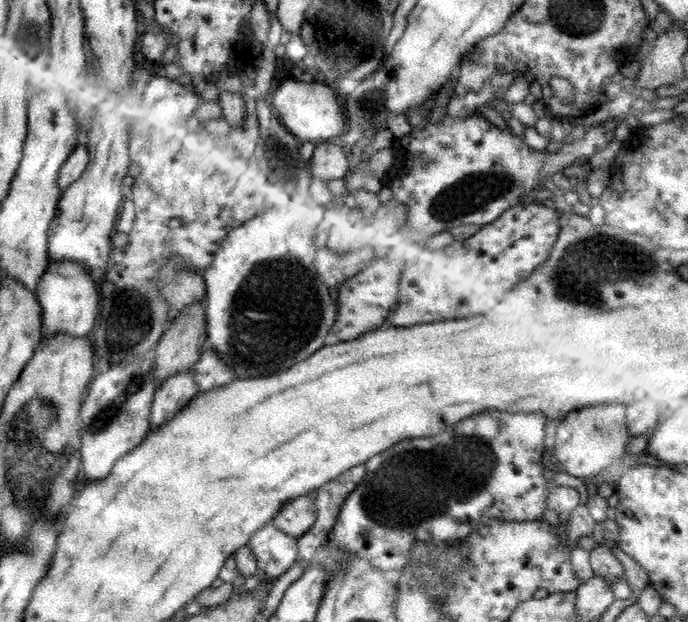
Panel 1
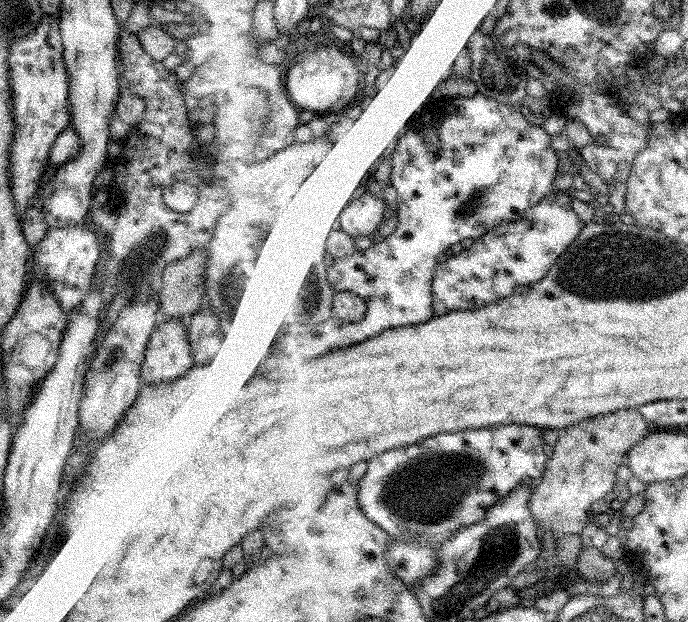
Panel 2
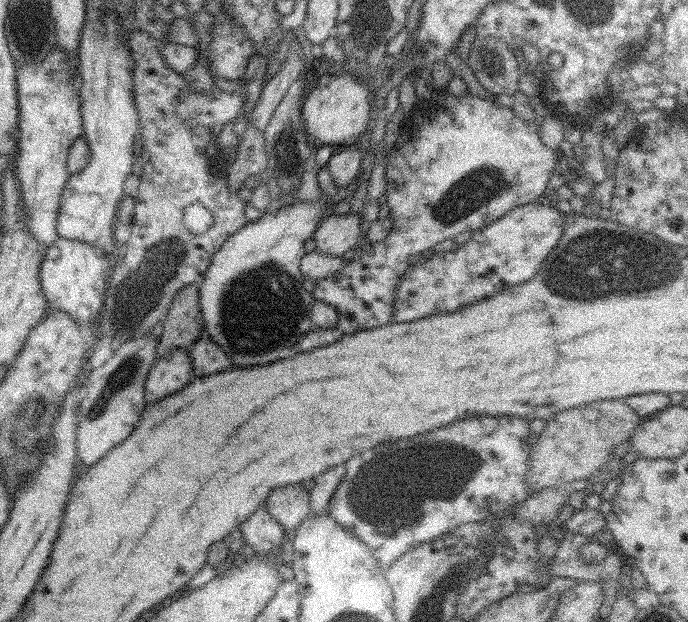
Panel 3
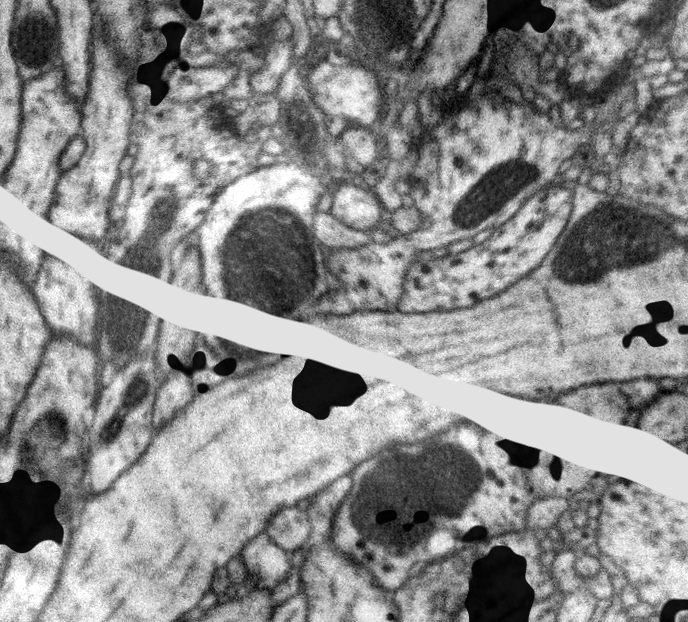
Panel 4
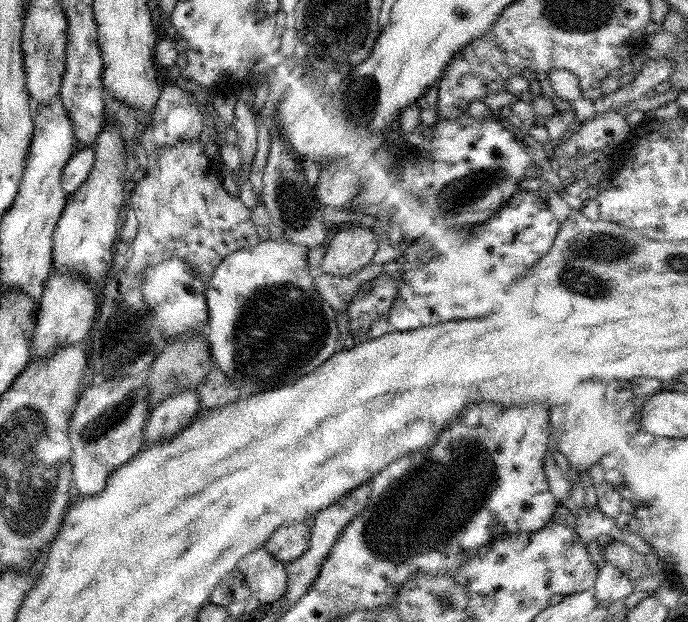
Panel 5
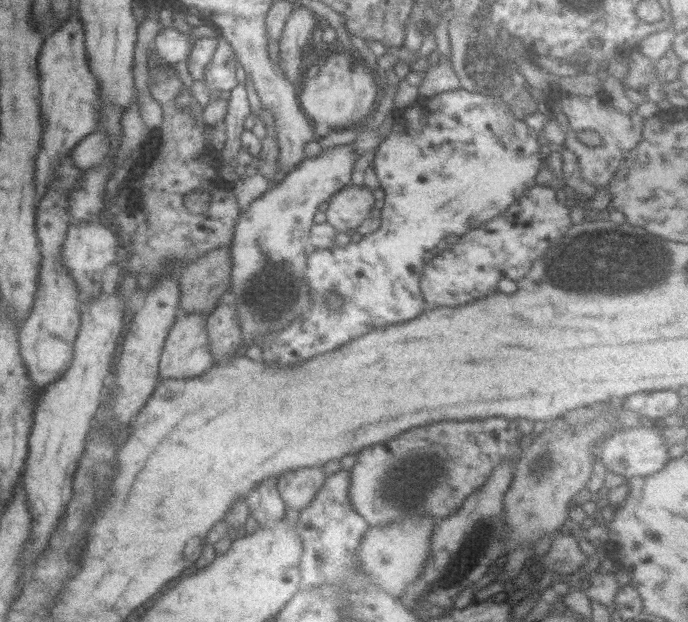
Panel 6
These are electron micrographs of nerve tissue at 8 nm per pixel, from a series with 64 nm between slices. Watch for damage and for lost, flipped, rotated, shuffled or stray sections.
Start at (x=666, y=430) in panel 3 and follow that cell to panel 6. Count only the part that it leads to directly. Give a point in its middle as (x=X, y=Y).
(x=639, y=452)

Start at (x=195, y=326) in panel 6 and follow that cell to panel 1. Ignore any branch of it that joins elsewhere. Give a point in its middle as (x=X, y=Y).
(x=177, y=391)

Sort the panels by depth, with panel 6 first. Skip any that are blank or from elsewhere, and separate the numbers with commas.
6, 2, 3, 4, 1, 5

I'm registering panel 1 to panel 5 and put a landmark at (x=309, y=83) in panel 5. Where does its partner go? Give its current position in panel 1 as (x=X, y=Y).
(x=318, y=89)

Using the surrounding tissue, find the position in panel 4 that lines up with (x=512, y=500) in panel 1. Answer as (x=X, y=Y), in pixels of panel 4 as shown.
(x=500, y=511)

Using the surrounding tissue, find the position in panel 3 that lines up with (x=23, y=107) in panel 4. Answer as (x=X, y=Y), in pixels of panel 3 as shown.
(x=20, y=104)

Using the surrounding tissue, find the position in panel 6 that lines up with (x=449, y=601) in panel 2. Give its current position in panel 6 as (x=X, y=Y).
(x=430, y=595)

